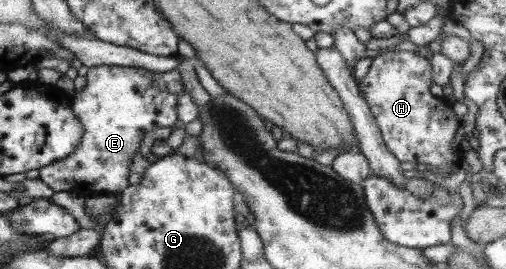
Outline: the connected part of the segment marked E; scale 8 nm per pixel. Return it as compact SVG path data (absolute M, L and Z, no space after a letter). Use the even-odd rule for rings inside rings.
M96 65L90 67L85 76L86 87L76 90L70 102L72 112L82 123L80 145L71 156L39 168L37 178L45 182L54 192L72 192L84 197L130 191L131 185L128 183L128 176L131 173L130 164L136 152L139 152L144 134L156 128L174 126L178 122L176 104L178 104L178 96L184 90L181 74L179 70L154 72L131 66Z

